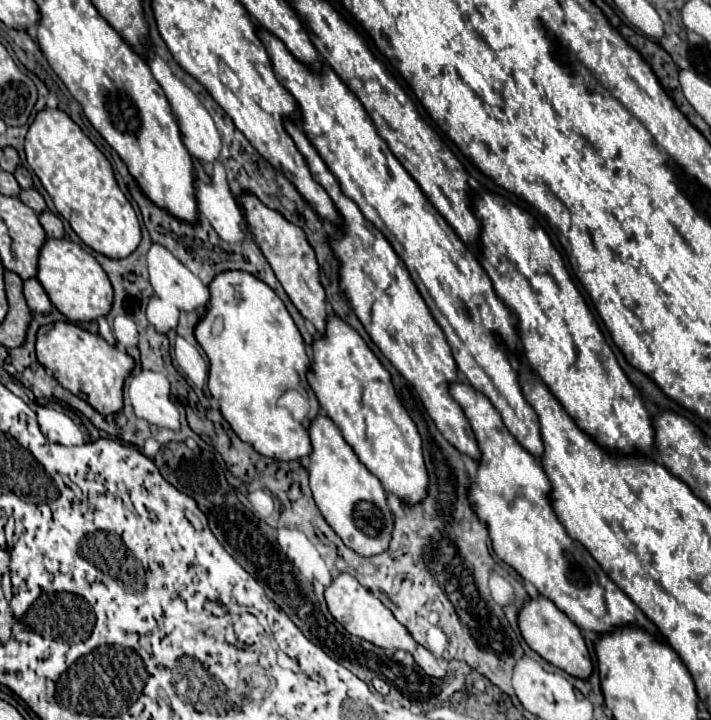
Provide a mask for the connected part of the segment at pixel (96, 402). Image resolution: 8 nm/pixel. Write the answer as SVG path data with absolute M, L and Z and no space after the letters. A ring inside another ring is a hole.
M57 322L47 334L37 334L37 360L53 372L57 382L75 396L85 396L85 400L99 414L115 414L123 408L123 382L135 368L135 360L109 346L101 336L91 334L71 322Z

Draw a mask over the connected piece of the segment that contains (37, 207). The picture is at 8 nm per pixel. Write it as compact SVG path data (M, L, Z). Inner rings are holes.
M31 188L31 190L21 190L19 198L21 198L21 202L23 202L23 204L27 204L35 214L45 212L45 208L47 208L47 204L45 204L43 196L41 196L37 190L33 190L33 188Z

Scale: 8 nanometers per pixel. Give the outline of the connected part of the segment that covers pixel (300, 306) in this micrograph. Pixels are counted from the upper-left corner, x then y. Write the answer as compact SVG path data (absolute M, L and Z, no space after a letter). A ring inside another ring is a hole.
M241 194L239 202L241 208L245 210L249 230L253 230L253 240L261 248L283 290L287 292L295 308L303 314L303 318L307 318L317 328L317 332L323 332L327 316L325 290L319 282L319 266L315 260L315 252L305 238L305 232L299 226L293 226L293 222L285 220L277 210L269 210L259 198L253 198L253 194Z

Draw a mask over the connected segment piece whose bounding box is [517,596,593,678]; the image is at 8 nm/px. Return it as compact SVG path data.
M545 596L529 598L517 614L517 626L521 630L523 640L541 658L545 658L547 662L551 662L553 666L565 670L567 674L571 674L575 678L589 678L591 676L593 662L589 658L589 650L585 646L581 630L563 612L559 612L551 600L547 600Z

